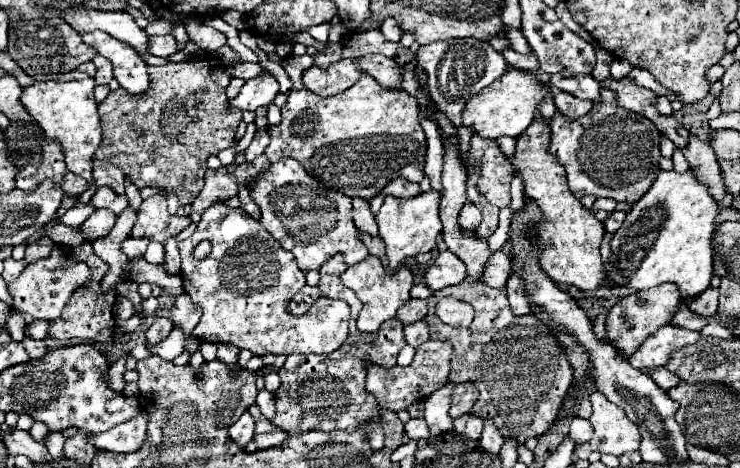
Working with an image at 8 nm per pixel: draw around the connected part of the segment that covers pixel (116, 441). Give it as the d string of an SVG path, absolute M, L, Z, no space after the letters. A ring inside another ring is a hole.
M144 410L134 416L132 420L114 426L112 430L100 432L100 434L90 434L90 440L96 448L102 450L112 450L112 452L134 452L142 446L146 438L146 424L148 424L148 414Z

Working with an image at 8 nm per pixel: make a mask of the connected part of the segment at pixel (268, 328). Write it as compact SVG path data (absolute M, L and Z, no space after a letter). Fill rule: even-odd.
M214 204L214 206L210 206L206 212L204 212L204 216L202 216L202 220L198 222L198 228L196 228L196 232L192 234L189 238L179 242L179 252L181 257L181 270L180 276L182 276L182 282L184 282L184 292L198 304L198 306L202 306L202 320L198 322L198 326L194 328L192 334L198 340L204 340L204 342L214 342L214 344L232 344L232 346L238 346L238 348L244 348L244 350L250 350L252 354L258 354L258 356L264 356L264 354L332 354L334 350L338 350L342 344L344 344L344 340L348 338L348 320L350 320L350 306L342 300L334 299L332 304L328 304L327 307L321 307L317 312L312 314L312 312L308 312L306 316L294 316L294 314L290 314L290 310L288 310L288 302L292 300L292 296L298 292L298 290L302 290L302 286L306 286L306 280L304 280L304 272L296 266L296 260L292 258L292 254L288 254L282 246L280 246L280 242L276 242L274 238L272 238L272 234L268 234L268 230L264 230L254 218L250 218L242 208L230 208L230 206L226 206L226 204ZM202 240L208 240L210 244L212 244L212 252L206 256L203 260L197 260L194 257L194 248L202 242Z

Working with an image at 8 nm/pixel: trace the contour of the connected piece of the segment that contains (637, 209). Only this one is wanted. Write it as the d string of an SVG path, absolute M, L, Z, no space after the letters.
M660 170L652 188L632 206L624 224L610 242L608 278L614 286L648 290L660 284L676 284L682 302L690 304L712 280L712 236L718 202L708 194L692 170L678 174Z

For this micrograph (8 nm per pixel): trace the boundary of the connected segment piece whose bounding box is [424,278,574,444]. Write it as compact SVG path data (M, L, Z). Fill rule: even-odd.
M472 278L434 292L426 302L428 314L424 320L428 322L430 338L452 342L448 380L452 384L472 382L480 392L472 412L484 420L492 420L504 440L512 438L518 444L548 432L574 380L574 370L554 330L534 314L514 316L508 306L506 288L490 288L484 282L472 282ZM444 296L472 304L476 316L468 328L452 328L440 322L434 306Z

